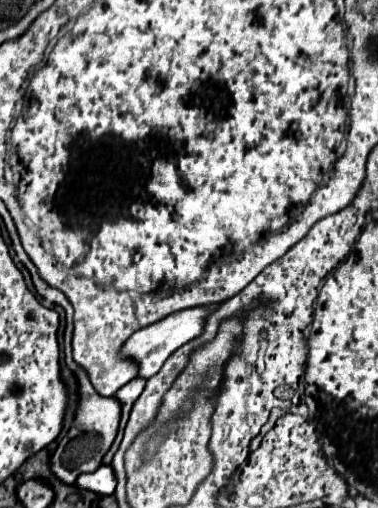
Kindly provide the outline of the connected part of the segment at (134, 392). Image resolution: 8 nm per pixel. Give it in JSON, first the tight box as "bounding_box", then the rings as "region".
{"bounding_box":[114,378,144,440],"region":[[[136,378],[134,382],[126,384],[122,390],[118,390],[118,394],[114,394],[114,398],[120,402],[120,408],[122,408],[122,416],[120,416],[120,426],[118,426],[118,434],[116,434],[116,440],[122,440],[122,432],[124,432],[124,426],[128,422],[128,414],[132,410],[132,402],[140,396],[140,392],[144,390],[144,384],[140,378]]]}

